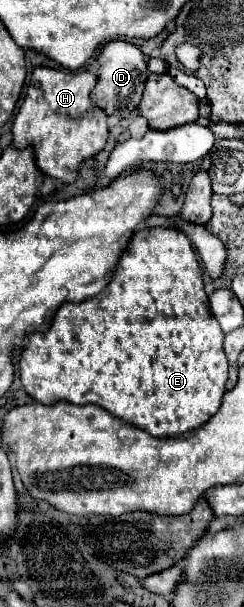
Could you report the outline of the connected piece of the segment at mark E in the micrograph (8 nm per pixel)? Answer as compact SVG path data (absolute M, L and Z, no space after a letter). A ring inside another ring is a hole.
M152 227L152 229L140 229L132 235L128 249L122 253L122 257L118 259L118 264L114 271L112 281L108 283L108 287L98 293L96 297L90 297L82 303L66 303L62 305L62 309L58 309L58 313L52 319L52 325L48 331L44 333L30 333L28 335L28 343L24 345L20 357L18 357L18 367L20 367L20 381L24 385L24 391L38 403L42 405L52 405L60 399L74 403L74 405L86 405L86 403L94 403L110 413L114 413L116 417L148 431L154 437L170 437L170 435L182 435L188 431L194 431L198 427L202 427L220 407L222 395L224 395L224 385L228 379L228 361L222 349L222 341L224 341L224 333L216 321L216 317L212 317L210 307L208 307L208 297L204 293L204 285L202 285L202 269L200 263L196 259L196 253L190 245L190 239L180 231L180 229L172 229L172 227Z

